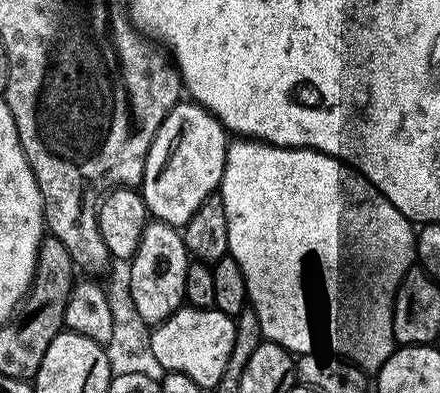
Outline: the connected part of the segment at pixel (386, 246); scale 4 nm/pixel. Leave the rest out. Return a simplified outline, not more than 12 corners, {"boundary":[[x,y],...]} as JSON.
{"boundary":[[233,140],[228,257],[262,335],[366,372],[415,226],[318,150]]}

